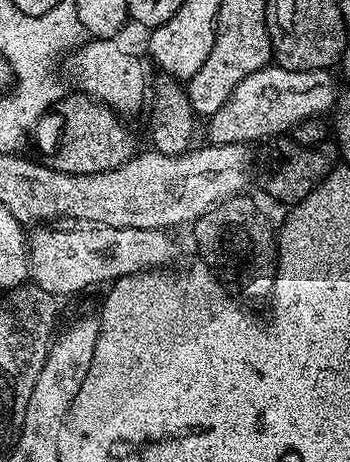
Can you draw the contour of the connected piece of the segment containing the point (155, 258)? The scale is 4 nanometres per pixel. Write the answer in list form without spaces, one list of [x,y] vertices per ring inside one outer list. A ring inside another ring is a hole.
[[[68,225],[65,231],[40,231],[30,239],[28,270],[31,282],[37,283],[46,293],[57,297],[84,291],[95,283],[111,284],[127,275],[139,275],[141,271],[167,268],[167,263],[176,255],[176,247],[167,230],[151,231],[133,227],[98,227],[95,225]]]

